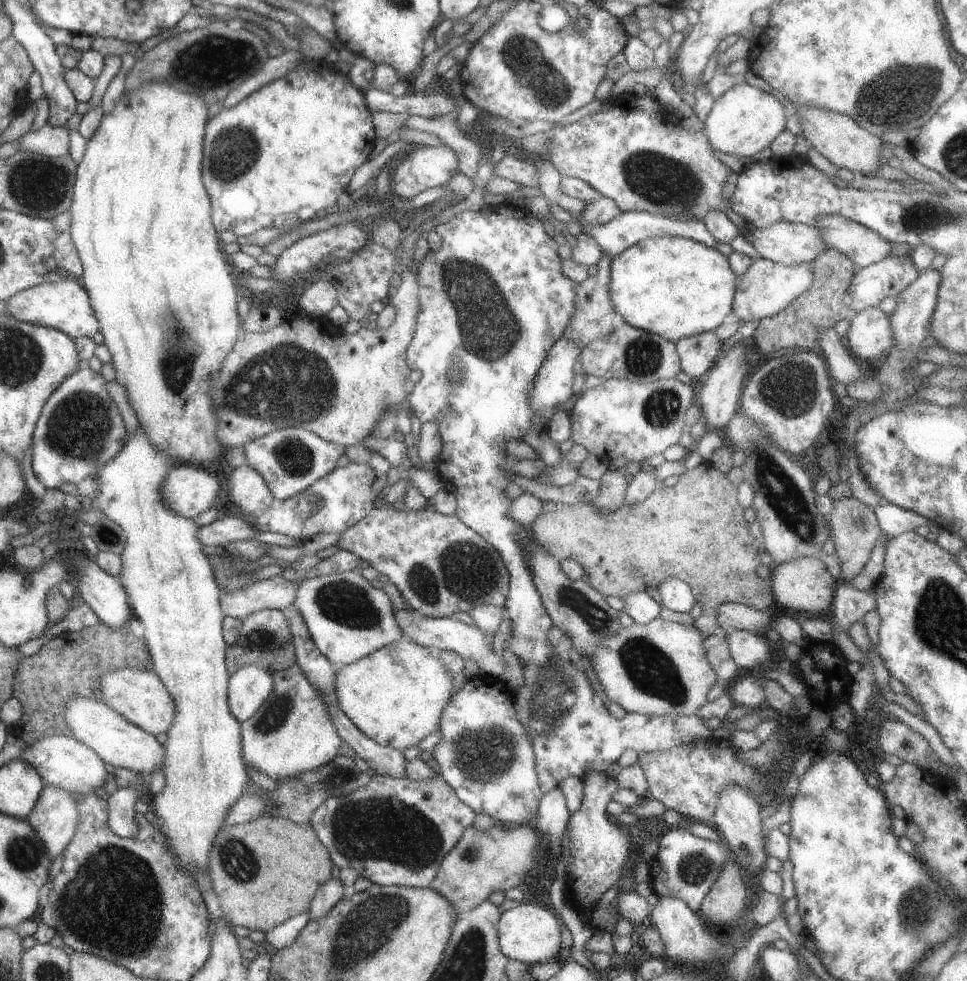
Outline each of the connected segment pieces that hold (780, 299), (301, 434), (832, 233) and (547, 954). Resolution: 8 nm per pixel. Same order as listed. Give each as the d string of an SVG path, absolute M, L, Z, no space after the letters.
M766 258L753 260L750 268L738 278L732 311L742 325L752 320L762 320L778 314L796 296L800 296L812 284L812 264L810 261L795 265L784 265Z
M280 428L262 438L250 440L244 446L244 463L256 470L268 484L276 504L288 500L306 490L313 482L326 476L336 468L338 458L345 454L343 444L320 438L313 432L301 428Z
M822 214L811 225L822 234L826 249L836 248L864 268L890 257L894 246L874 230L844 217Z
M527 898L520 906L503 911L498 920L499 948L509 960L526 963L528 965L547 963L557 959L563 952L561 947L561 924L556 914L549 906L532 898Z

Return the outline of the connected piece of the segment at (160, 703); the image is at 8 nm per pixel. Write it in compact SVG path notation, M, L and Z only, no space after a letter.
M117 668L108 670L98 679L100 698L110 710L120 714L126 722L138 726L140 730L158 736L166 732L174 720L174 700L162 680L151 669Z

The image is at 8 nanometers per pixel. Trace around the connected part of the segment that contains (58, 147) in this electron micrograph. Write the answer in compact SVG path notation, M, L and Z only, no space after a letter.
M48 121L39 130L29 130L18 140L19 150L42 154L42 156L62 158L68 156L68 129L50 126Z

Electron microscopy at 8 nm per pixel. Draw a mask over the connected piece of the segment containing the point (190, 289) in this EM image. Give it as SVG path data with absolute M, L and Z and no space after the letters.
M146 82L140 88L124 91L120 100L110 112L104 114L98 130L94 136L87 140L86 151L80 164L75 168L76 180L73 186L73 200L70 206L72 222L67 229L72 236L72 242L78 252L82 265L82 274L78 281L86 289L90 298L90 304L94 309L96 320L98 320L99 331L104 337L103 344L112 355L112 364L116 373L116 380L124 388L128 403L133 408L138 422L144 422L144 432L154 440L158 446L170 446L170 458L175 465L180 466L204 466L212 468L216 472L223 471L223 479L228 480L226 472L230 469L226 466L222 454L226 454L222 444L216 442L214 430L216 430L216 418L214 418L214 406L210 402L208 394L208 380L218 374L216 370L222 368L222 360L230 354L234 348L234 342L239 333L240 315L237 309L238 289L232 274L227 257L222 249L223 243L219 239L219 232L214 228L211 221L210 197L202 182L202 154L204 144L204 128L208 122L208 112L211 109L206 102L196 96L182 90L176 90L170 84L164 82Z

